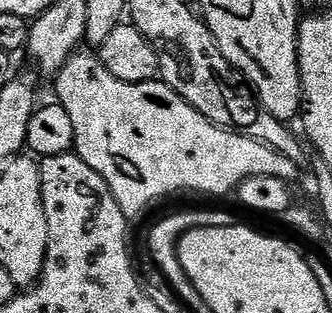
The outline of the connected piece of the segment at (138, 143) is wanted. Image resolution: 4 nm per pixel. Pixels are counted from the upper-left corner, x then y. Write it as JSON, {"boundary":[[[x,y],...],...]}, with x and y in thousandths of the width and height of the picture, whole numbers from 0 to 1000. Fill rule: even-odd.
{"boundary":[[[223,169],[166,243],[172,262],[169,326],[202,348],[214,399],[226,412],[220,466],[226,492],[310,578],[322,578],[328,613],[346,629],[358,668],[380,703],[401,706],[458,649],[497,636],[506,623],[533,623],[542,610],[608,610],[617,623],[678,623],[711,613],[735,572],[801,559],[831,572],[883,578],[901,543],[852,489],[816,476],[801,457],[756,450],[720,425],[696,425],[669,406],[651,406],[611,361],[590,355],[551,310],[539,310],[503,268],[386,265],[334,246],[289,173],[244,176]]]}

